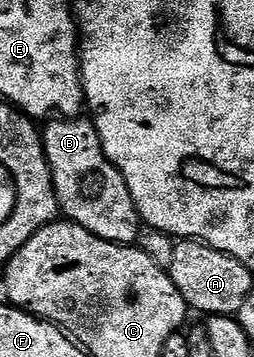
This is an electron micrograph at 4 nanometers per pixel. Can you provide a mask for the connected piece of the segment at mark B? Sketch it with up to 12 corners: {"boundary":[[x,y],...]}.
{"boundary":[[85,116],[41,139],[60,213],[136,243],[141,213]]}

